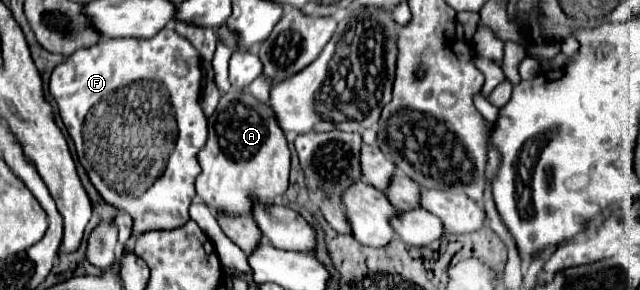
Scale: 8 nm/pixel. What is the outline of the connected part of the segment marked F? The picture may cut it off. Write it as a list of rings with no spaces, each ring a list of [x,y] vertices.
[[[166,25],[162,31],[158,31],[158,35],[150,37],[150,39],[104,39],[100,43],[96,43],[94,47],[86,47],[82,51],[74,51],[74,55],[70,55],[66,61],[62,61],[60,65],[54,67],[52,75],[50,75],[50,95],[54,97],[54,101],[58,103],[58,111],[60,117],[68,129],[68,135],[74,141],[76,147],[76,155],[80,165],[84,167],[88,179],[92,181],[94,189],[98,191],[98,195],[112,207],[126,211],[132,217],[132,237],[130,241],[134,241],[138,235],[142,235],[142,231],[160,231],[160,229],[174,229],[174,227],[182,227],[182,223],[186,223],[188,217],[188,207],[192,197],[196,195],[194,191],[194,181],[200,173],[200,165],[198,165],[198,151],[204,147],[206,137],[208,137],[208,121],[206,115],[198,103],[200,99],[200,87],[202,87],[202,63],[200,63],[200,55],[198,51],[194,51],[192,43],[178,35],[174,31],[172,25]]]

